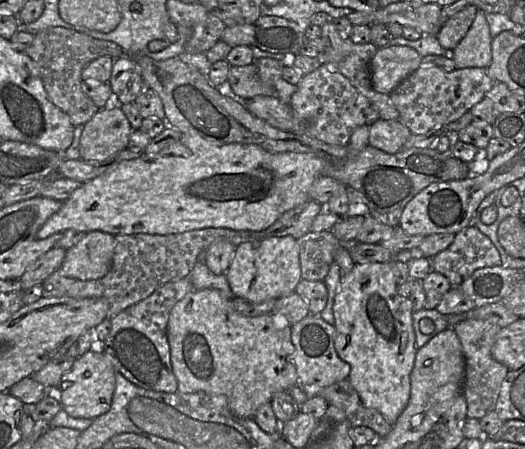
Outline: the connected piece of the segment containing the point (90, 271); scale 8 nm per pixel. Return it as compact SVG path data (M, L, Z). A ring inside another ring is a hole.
M88 232L81 241L66 251L60 271L64 276L74 279L100 279L111 268L115 245L115 236L112 234Z

